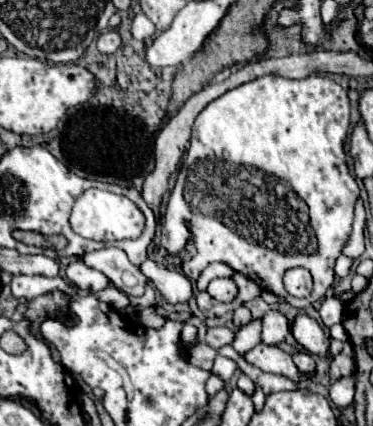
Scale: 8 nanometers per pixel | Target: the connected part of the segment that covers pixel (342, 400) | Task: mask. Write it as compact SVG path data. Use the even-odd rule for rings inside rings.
M353 374L349 376L341 376L337 382L333 382L333 386L329 388L331 400L335 402L337 408L347 408L353 404L353 394L355 394L355 380Z

